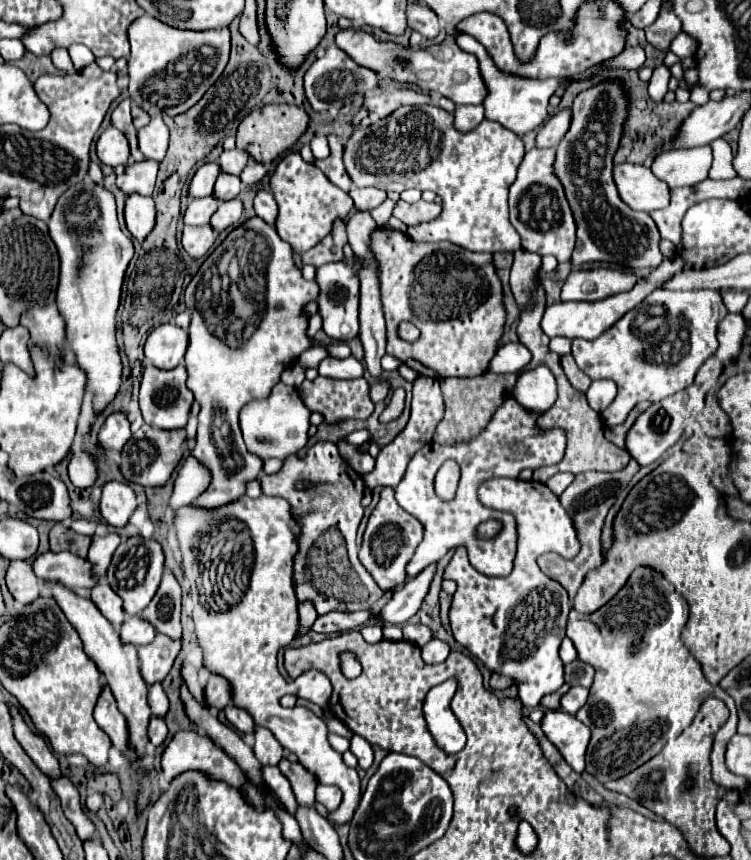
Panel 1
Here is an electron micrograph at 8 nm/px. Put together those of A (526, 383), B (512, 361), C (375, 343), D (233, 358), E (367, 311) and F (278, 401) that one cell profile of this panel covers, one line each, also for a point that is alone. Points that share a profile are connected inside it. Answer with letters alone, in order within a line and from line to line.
A
B
C E
D
F

